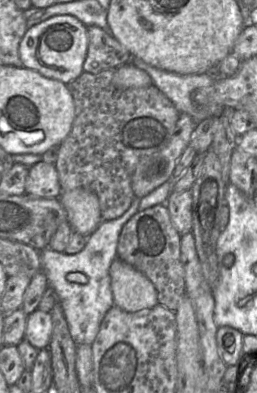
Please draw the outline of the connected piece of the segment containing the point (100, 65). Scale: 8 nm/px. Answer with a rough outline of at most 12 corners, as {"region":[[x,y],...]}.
{"region":[[87,26],[83,71],[117,69],[131,53],[111,33]]}

